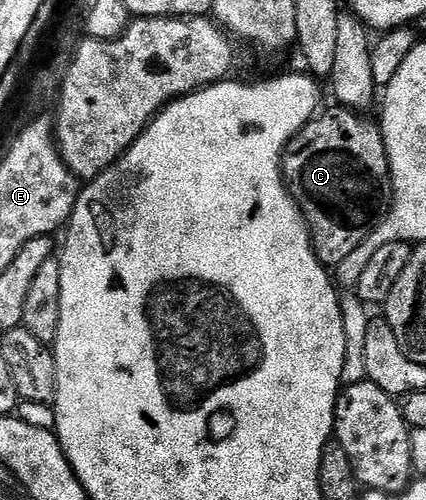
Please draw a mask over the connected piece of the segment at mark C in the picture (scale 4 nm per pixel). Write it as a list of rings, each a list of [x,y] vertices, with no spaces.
[[[338,108],[335,114],[319,113],[302,131],[292,139],[286,146],[285,152],[282,154],[282,176],[286,180],[286,185],[294,201],[298,203],[298,207],[302,210],[302,217],[306,219],[307,226],[310,227],[310,237],[314,244],[314,250],[318,254],[318,259],[322,261],[322,265],[327,268],[333,268],[340,264],[340,260],[344,260],[351,254],[356,252],[356,248],[360,248],[360,244],[364,244],[364,240],[373,230],[375,230],[386,213],[390,210],[390,201],[394,198],[394,185],[390,179],[390,161],[388,160],[388,152],[384,144],[384,136],[382,135],[381,125],[377,121],[369,122],[366,116],[361,113]]]

